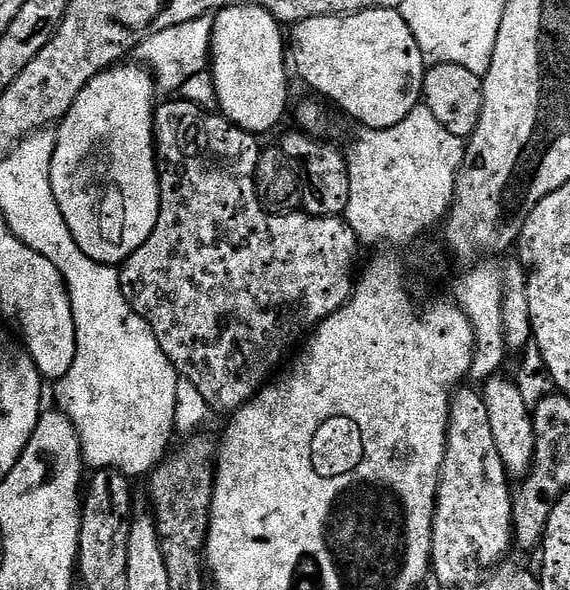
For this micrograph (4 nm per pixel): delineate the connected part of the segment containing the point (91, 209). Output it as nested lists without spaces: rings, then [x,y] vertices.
[[[126,63],[99,71],[83,85],[68,114],[57,125],[58,141],[50,163],[52,194],[56,194],[60,214],[64,214],[64,222],[68,222],[72,238],[76,238],[76,246],[80,246],[88,258],[111,266],[125,262],[150,237],[158,221],[156,81],[145,67]]]

